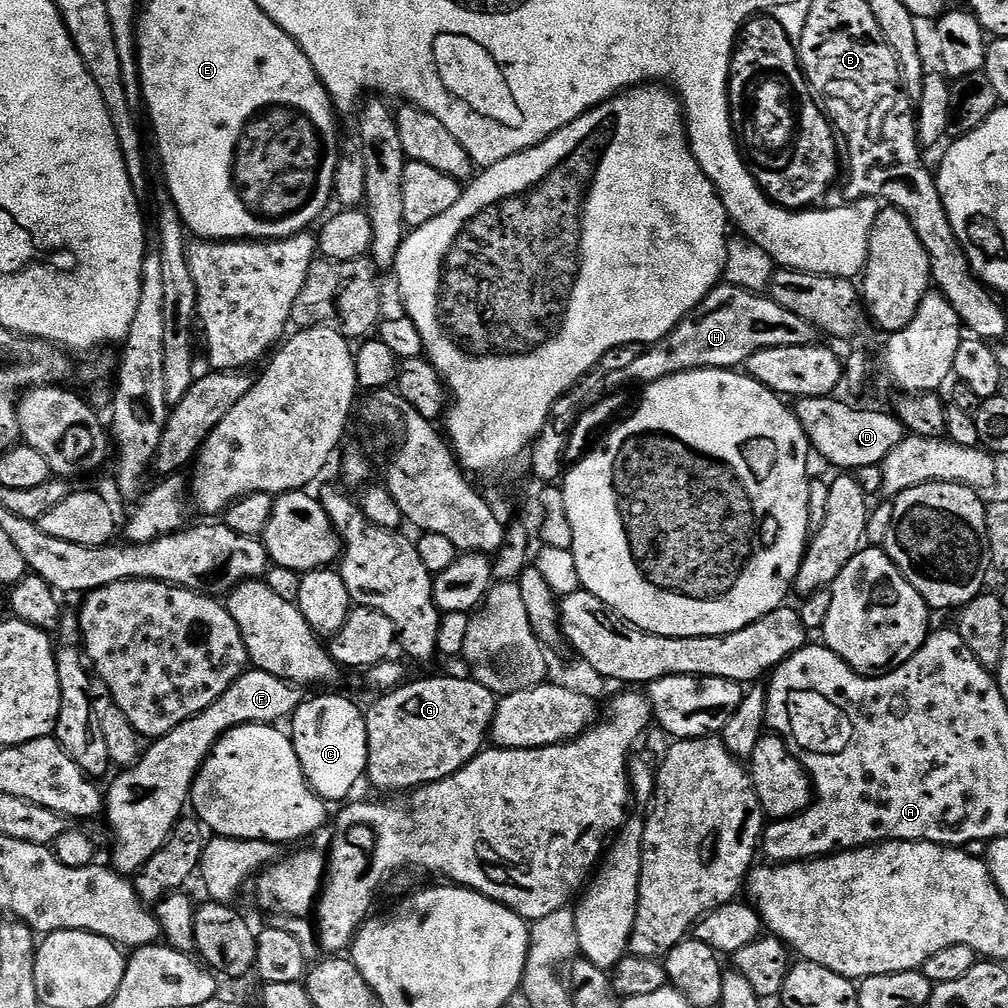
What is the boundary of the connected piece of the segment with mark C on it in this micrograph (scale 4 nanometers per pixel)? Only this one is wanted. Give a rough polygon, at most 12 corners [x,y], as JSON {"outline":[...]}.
{"outline":[[344,696],[296,707],[308,785],[347,801],[368,770],[362,708]]}

